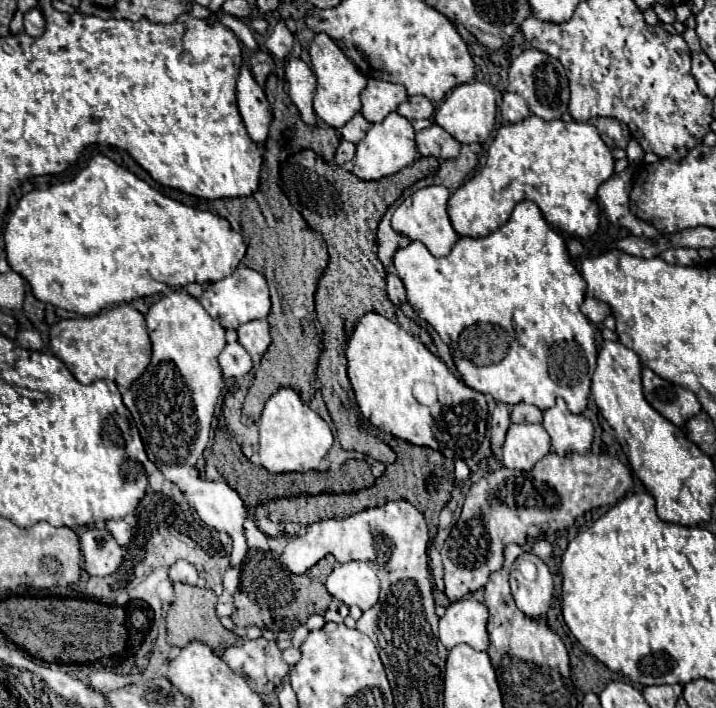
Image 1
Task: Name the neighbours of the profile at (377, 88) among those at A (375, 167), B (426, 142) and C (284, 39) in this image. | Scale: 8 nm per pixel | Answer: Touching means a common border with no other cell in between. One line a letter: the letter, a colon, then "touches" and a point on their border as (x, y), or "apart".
A: touches (385, 117)
B: apart
C: apart

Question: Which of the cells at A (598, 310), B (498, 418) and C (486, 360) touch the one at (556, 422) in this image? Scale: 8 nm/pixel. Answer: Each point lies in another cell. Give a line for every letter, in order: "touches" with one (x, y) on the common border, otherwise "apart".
A: apart
B: apart
C: touches (565, 404)

